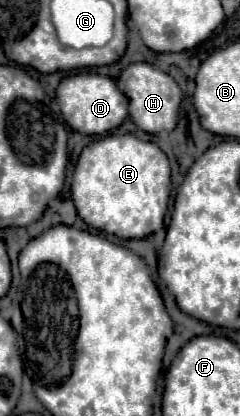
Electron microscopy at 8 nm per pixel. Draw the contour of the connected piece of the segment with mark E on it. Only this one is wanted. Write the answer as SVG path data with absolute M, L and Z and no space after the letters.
M133 134L105 136L83 148L71 182L71 198L77 214L91 228L121 240L145 238L163 228L171 192L169 174L169 160L157 144L143 142Z

